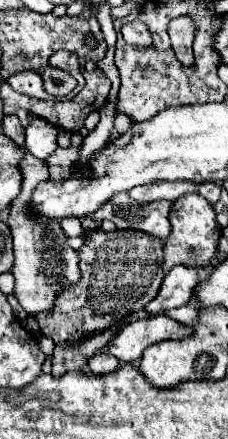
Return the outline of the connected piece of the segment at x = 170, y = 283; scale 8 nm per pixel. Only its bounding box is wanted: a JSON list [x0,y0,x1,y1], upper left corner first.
[144,268,198,316]

